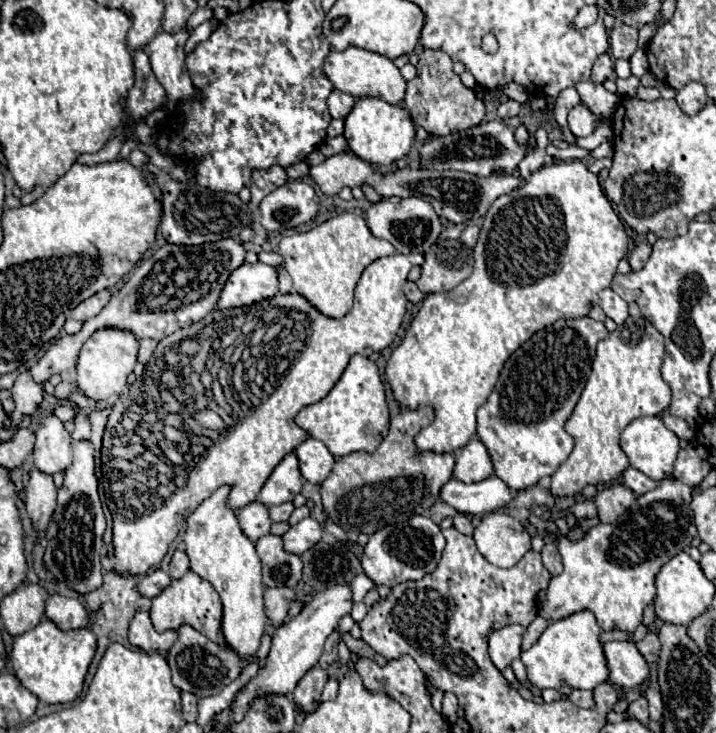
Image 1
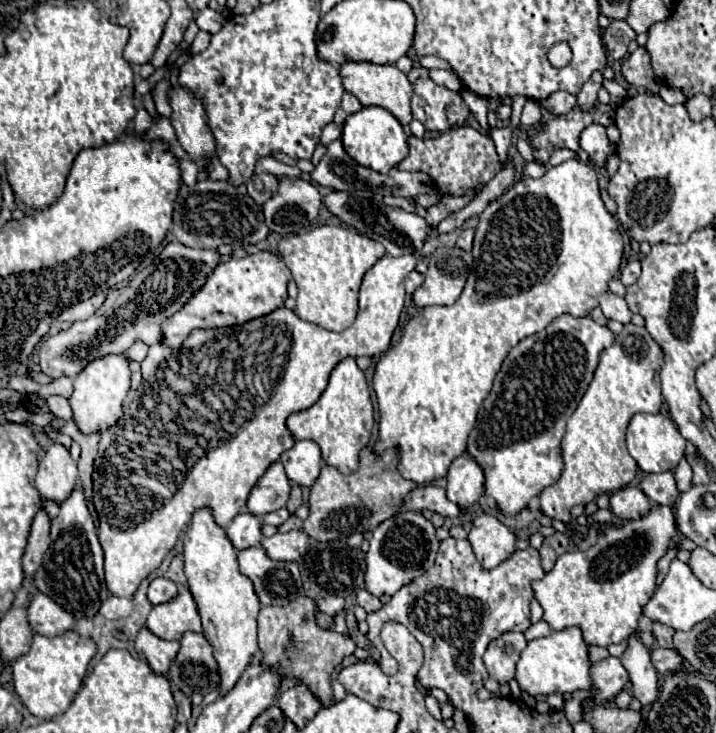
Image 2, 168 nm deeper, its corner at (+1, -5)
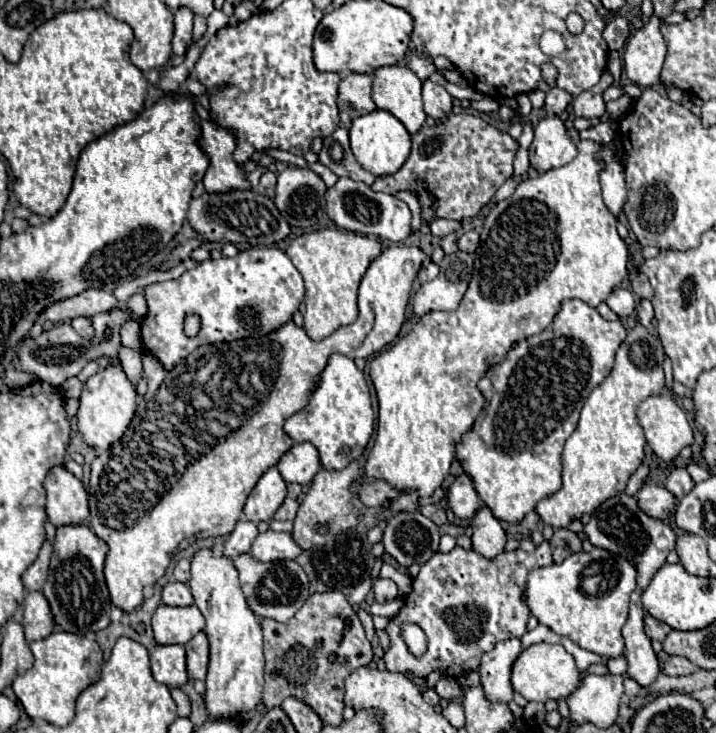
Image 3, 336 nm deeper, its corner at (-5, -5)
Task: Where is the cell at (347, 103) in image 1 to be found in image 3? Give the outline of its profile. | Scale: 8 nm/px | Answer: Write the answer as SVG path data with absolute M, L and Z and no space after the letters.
M344 74L338 86L338 110L344 126L348 126L354 118L376 110L372 100L372 76Z

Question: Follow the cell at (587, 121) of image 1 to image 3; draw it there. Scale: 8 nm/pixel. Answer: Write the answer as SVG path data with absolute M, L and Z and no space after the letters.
M548 116L534 128L534 140L528 148L530 166L538 172L568 164L576 156L576 142L566 132L564 122L558 116Z

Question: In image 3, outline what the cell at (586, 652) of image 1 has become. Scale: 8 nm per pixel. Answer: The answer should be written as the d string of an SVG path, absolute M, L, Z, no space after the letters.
M540 642L518 654L518 660L514 660L514 668L510 672L510 684L514 692L520 692L528 702L546 702L550 698L566 698L580 684L580 674L574 658L562 644Z

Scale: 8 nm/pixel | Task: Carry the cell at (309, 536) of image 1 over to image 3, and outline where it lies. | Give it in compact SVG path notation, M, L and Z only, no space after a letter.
M268 530L254 538L250 554L260 562L272 560L294 560L302 550L296 546L290 534Z

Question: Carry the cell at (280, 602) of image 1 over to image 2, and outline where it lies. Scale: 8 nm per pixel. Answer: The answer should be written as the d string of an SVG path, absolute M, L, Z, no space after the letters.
M296 598L286 606L262 606L258 616L258 642L268 666L284 666L286 678L300 678L312 694L328 706L332 702L332 672L356 650L356 644L334 630L320 630L314 622L314 610L312 598Z

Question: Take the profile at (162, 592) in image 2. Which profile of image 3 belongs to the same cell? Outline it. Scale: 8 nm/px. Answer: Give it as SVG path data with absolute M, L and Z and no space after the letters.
M170 582L162 590L162 602L168 606L192 606L194 598L188 584L182 582Z

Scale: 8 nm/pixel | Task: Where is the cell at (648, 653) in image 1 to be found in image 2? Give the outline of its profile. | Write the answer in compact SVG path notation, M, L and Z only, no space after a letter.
M654 648L650 650L650 656L652 656L652 666L660 672L660 674L668 674L668 672L674 672L678 668L682 668L682 662L680 662L680 656L672 650L666 650L666 648Z

